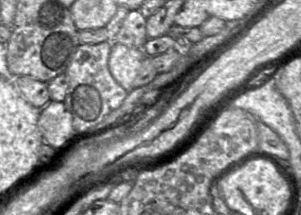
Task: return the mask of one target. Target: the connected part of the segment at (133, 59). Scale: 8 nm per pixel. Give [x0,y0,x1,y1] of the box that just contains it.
[108,42,145,93]

